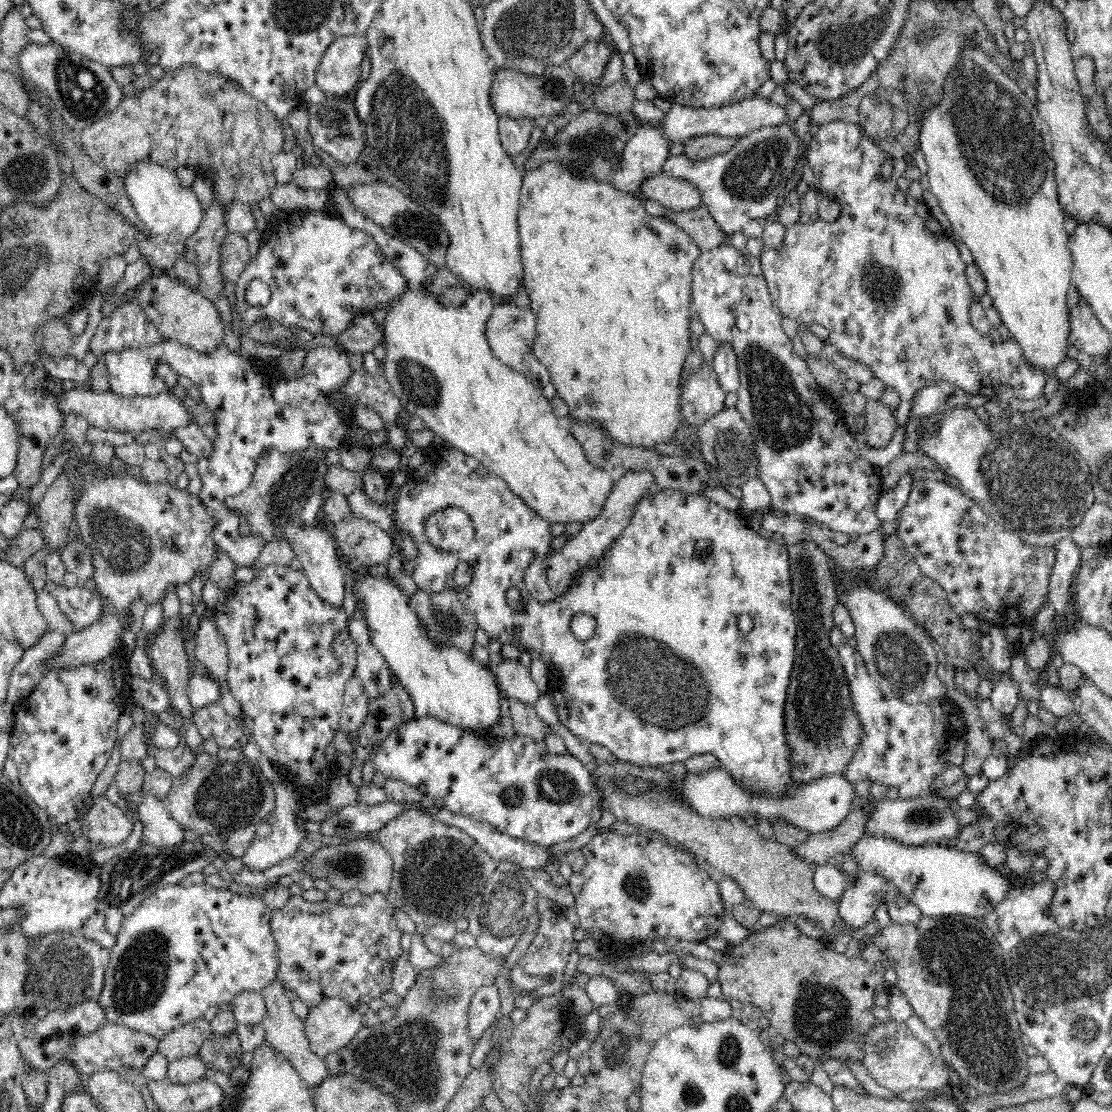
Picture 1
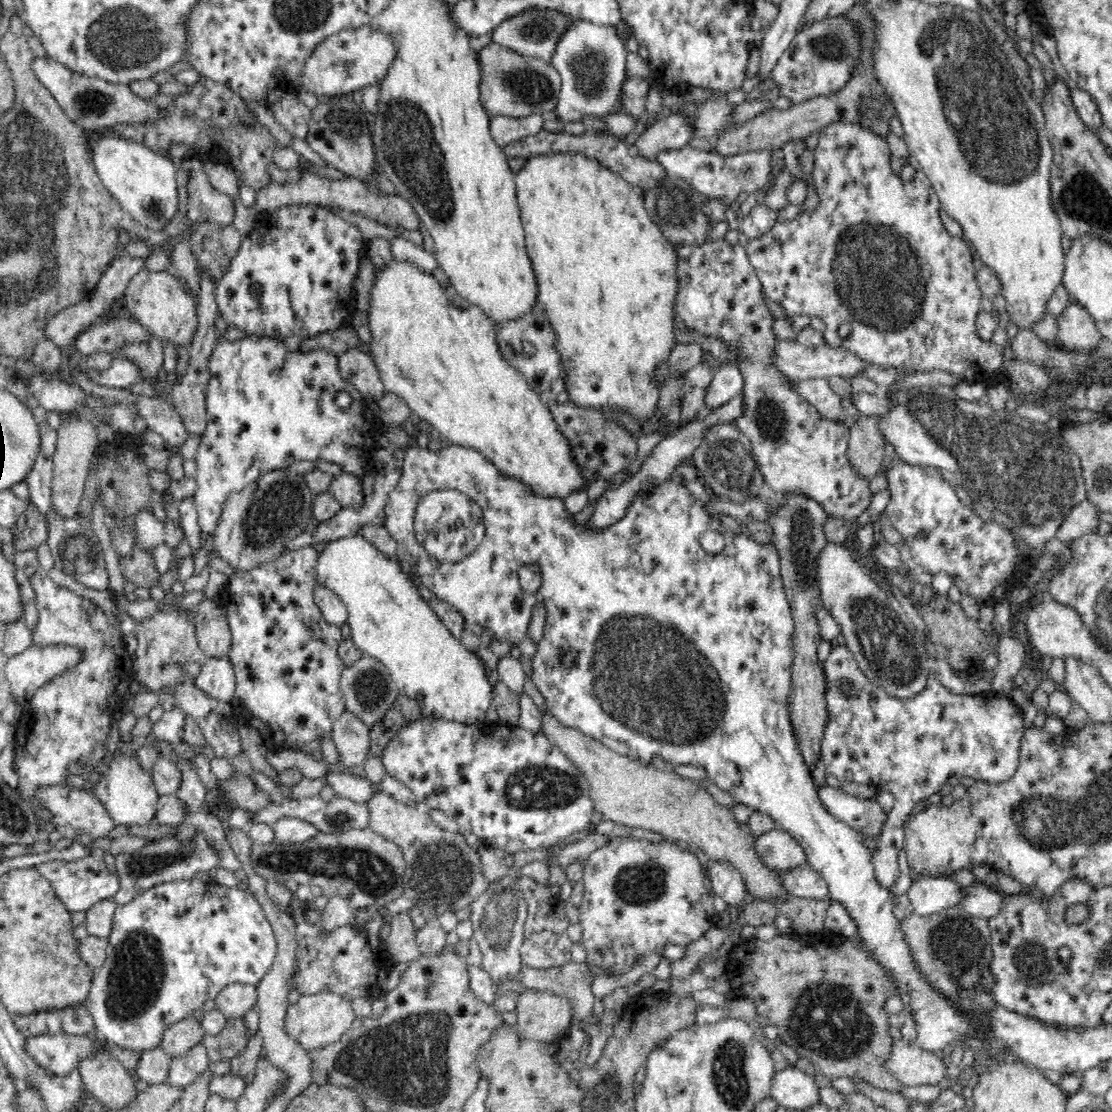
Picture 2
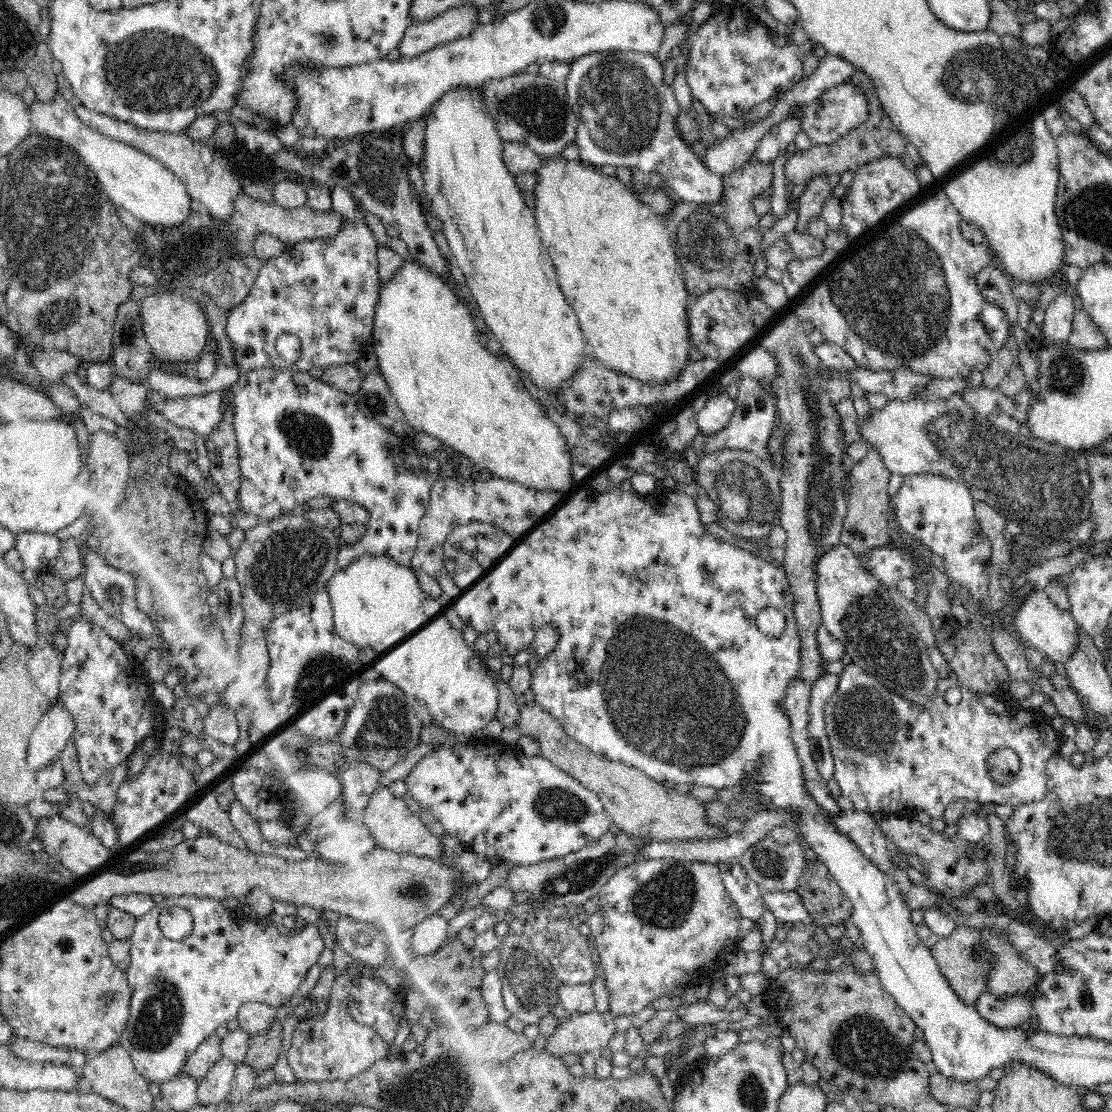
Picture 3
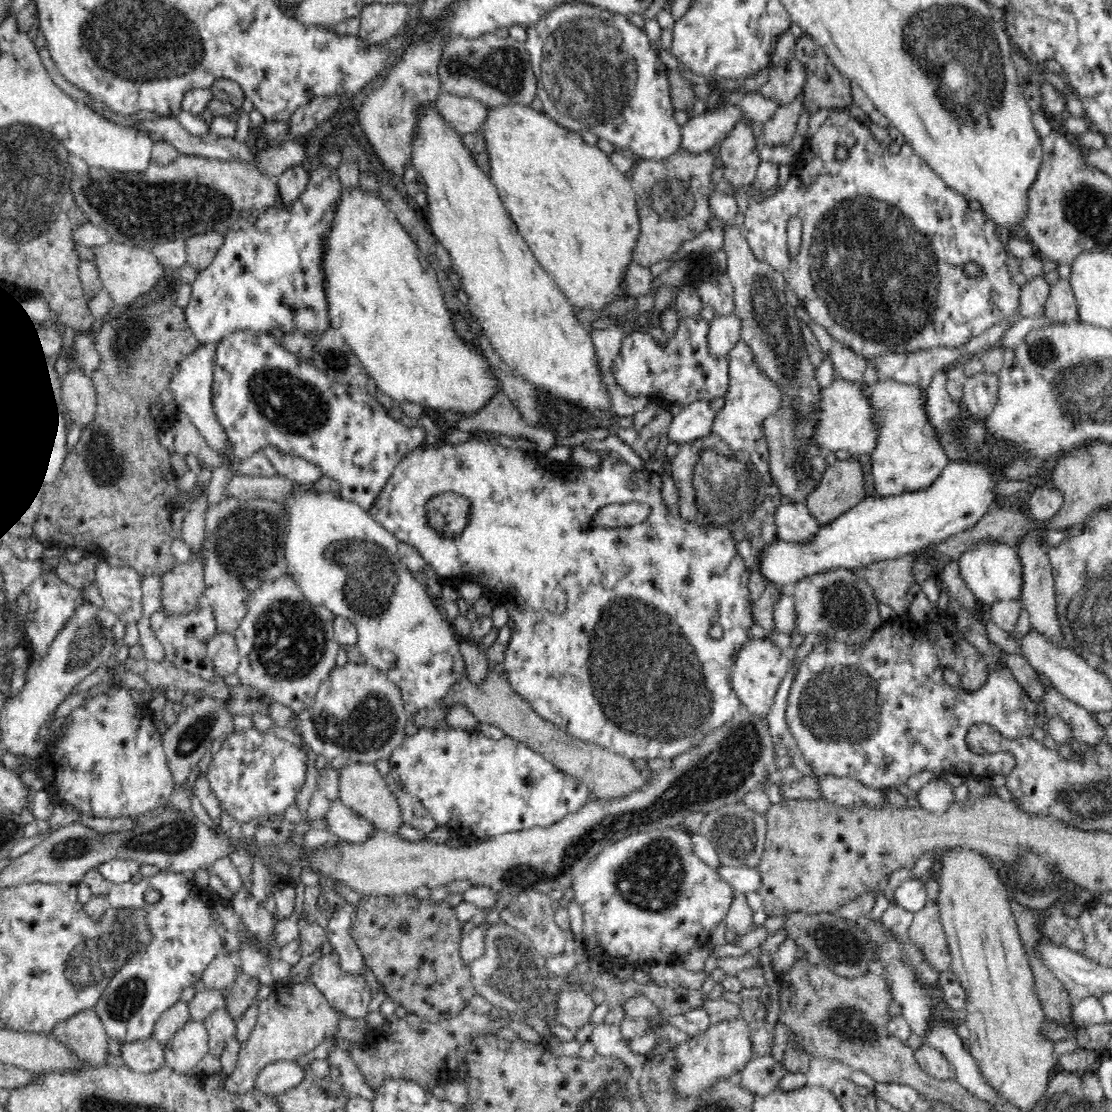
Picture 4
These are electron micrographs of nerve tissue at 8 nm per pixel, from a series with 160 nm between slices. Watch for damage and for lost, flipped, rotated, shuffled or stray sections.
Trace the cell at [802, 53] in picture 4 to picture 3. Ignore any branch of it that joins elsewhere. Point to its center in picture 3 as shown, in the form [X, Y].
[878, 138]

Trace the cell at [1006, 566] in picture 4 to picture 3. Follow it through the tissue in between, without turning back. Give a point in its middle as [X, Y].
[1047, 629]

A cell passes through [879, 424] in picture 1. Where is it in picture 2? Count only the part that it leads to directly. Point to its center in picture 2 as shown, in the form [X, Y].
[865, 447]

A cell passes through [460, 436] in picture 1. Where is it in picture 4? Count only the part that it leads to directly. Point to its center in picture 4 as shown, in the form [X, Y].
[381, 291]

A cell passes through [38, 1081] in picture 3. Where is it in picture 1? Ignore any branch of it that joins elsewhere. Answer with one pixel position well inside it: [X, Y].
[115, 1048]

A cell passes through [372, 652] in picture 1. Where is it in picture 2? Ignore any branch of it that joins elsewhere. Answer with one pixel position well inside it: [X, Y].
[369, 692]

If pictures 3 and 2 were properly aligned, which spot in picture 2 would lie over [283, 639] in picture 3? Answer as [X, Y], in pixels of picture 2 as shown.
[250, 600]

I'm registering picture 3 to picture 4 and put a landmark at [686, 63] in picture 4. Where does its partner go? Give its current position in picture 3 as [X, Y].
[716, 99]

